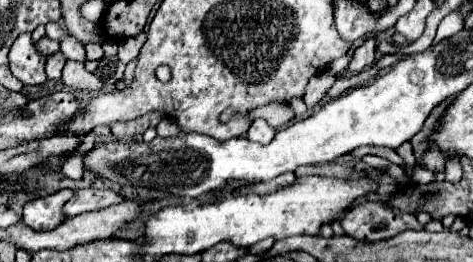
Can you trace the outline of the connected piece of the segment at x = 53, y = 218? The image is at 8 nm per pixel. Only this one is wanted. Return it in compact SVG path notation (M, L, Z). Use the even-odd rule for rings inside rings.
M64 189L48 197L32 199L30 203L24 205L22 221L36 231L48 231L48 229L58 227L64 221L62 207L72 195L74 195L74 189Z

